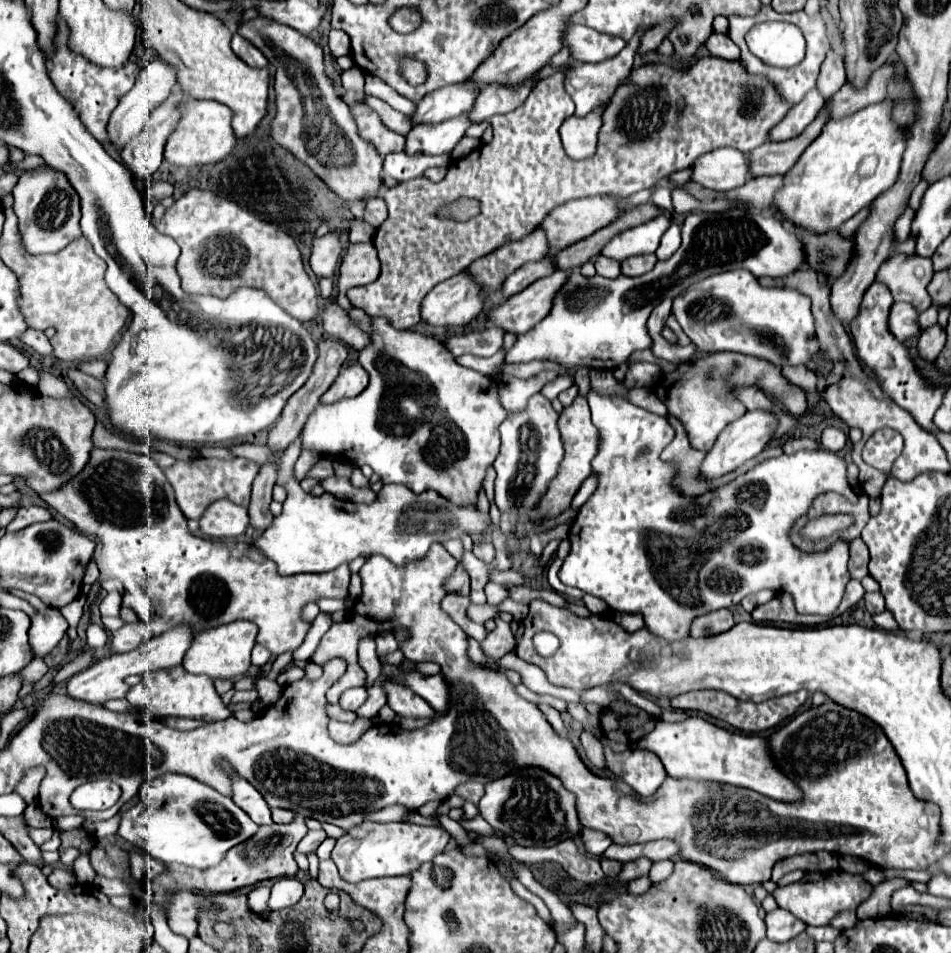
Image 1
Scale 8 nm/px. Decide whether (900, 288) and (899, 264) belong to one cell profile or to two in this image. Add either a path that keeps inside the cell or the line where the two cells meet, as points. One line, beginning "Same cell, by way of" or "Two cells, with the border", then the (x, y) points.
Same cell, by way of (906, 278)

